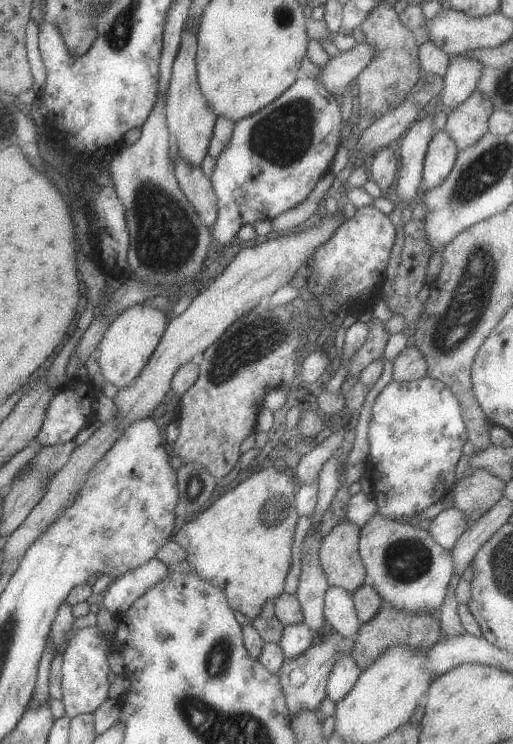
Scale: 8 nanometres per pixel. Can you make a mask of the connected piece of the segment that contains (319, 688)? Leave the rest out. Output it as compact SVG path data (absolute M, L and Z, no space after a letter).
M326 629L308 650L301 652L299 655L284 659L278 673L291 718L300 709L310 709L311 711L319 712L320 704L327 696L329 674L332 672L334 663L339 656L351 656L357 636L358 634L350 638L344 638L336 634L336 632Z

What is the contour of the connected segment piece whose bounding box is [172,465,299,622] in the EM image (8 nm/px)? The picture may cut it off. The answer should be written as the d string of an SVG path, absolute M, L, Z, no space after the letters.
M274 465L264 468L221 494L211 507L187 520L172 536L172 540L185 548L187 561L194 566L194 572L202 580L221 588L232 610L239 610L251 622L261 613L266 601L276 600L284 593L284 582L292 562L294 528L299 518L294 505L296 489L296 482L289 472L281 472Z

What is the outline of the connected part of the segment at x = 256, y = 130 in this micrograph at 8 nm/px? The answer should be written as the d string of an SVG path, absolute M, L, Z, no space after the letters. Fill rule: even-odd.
M303 74L280 96L259 111L242 117L235 124L232 138L217 156L211 181L217 194L217 219L210 228L213 239L221 250L237 239L242 225L276 218L300 204L314 190L320 177L331 170L339 149L340 130L343 128L340 107L328 89L316 79Z

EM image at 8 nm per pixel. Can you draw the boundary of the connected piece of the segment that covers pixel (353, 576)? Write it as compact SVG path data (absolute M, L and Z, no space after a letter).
M342 519L337 522L336 526L330 530L329 534L320 542L319 546L319 559L326 573L329 586L339 586L345 588L348 592L354 594L357 588L360 588L365 582L367 582L367 570L364 566L363 560L359 553L359 538L361 537L361 528L354 524L354 521L350 519Z

